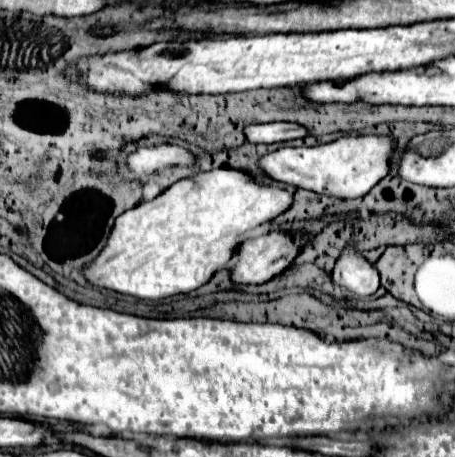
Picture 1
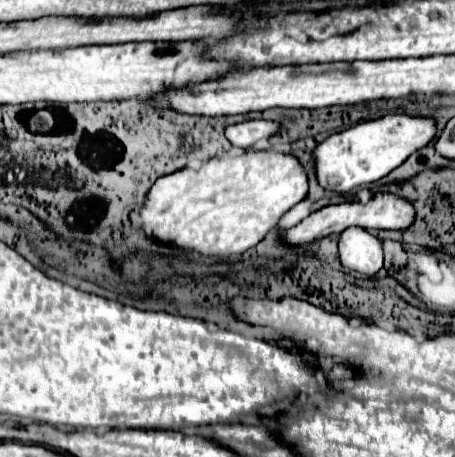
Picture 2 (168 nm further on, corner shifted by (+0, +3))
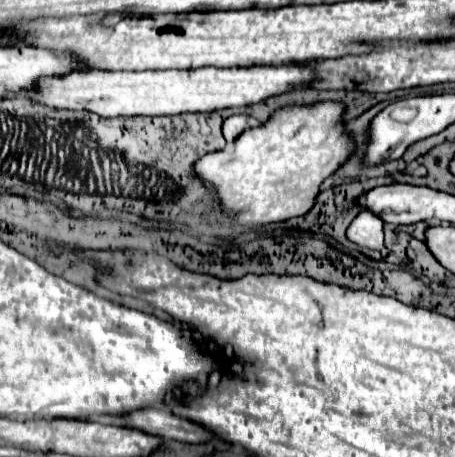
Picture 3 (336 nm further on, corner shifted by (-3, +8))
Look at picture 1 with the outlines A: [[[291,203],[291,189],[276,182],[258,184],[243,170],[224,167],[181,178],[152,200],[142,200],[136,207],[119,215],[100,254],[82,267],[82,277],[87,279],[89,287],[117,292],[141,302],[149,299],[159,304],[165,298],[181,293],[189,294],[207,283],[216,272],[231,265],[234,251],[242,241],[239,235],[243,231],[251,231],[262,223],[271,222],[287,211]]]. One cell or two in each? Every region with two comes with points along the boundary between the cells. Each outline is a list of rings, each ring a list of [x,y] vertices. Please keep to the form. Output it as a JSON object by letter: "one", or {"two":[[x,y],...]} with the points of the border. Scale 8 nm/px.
{"A":"one"}

